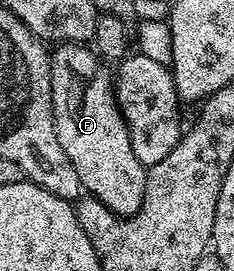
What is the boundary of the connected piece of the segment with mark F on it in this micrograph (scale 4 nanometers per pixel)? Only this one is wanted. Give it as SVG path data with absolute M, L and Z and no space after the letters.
M75 42L58 45L52 51L49 63L55 132L63 144L63 152L67 152L67 160L71 160L75 172L79 172L82 191L107 204L107 208L111 208L111 212L115 212L120 218L129 218L139 212L143 204L147 167L135 156L135 148L131 148L129 126L125 123L121 107L117 104L114 75L111 70L109 74L108 68L105 67L108 65L88 45Z

